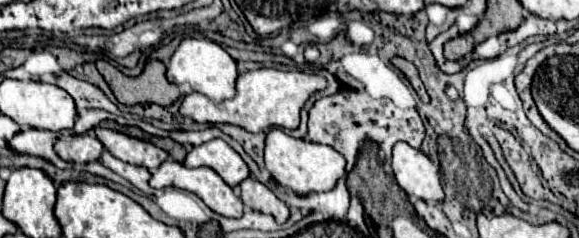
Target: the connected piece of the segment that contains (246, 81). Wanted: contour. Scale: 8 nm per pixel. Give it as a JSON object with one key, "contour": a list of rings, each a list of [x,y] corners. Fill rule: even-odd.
{"contour":[[[255,69],[239,75],[237,79],[237,95],[233,99],[215,105],[209,97],[201,93],[191,93],[183,99],[179,113],[183,117],[191,117],[197,123],[229,123],[247,129],[249,133],[261,133],[267,127],[285,127],[297,129],[301,123],[301,107],[315,93],[327,87],[325,77],[303,71],[279,71],[279,69]]]}

